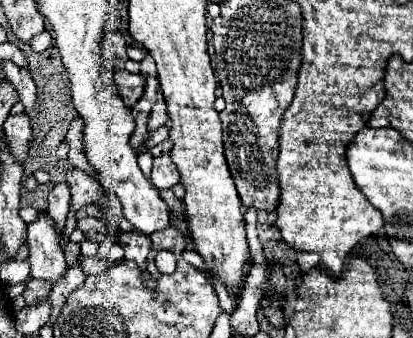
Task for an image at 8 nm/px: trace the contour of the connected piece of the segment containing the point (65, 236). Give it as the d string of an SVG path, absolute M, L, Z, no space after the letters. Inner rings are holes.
M78 168L68 170L64 182L70 186L72 202L70 202L70 211L61 235L60 246L62 246L62 249L64 244L69 240L72 231L76 228L77 219L75 215L82 206L86 206L86 204L98 204L102 208L102 216L104 218L106 218L106 212L108 212L108 206L110 206L110 198L104 192L102 184L98 184L98 180L94 180L86 172L82 172Z

